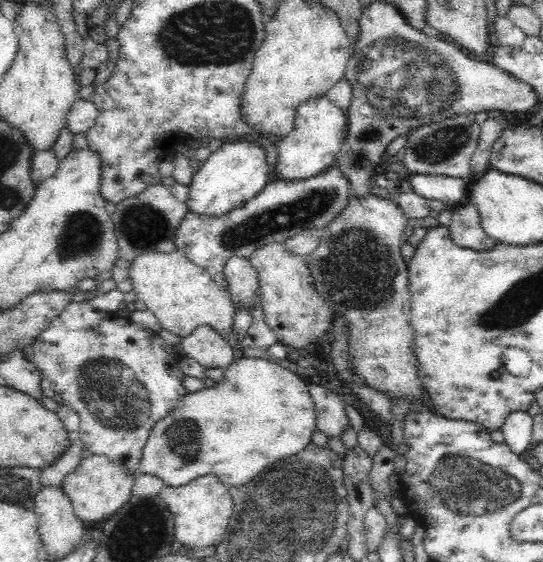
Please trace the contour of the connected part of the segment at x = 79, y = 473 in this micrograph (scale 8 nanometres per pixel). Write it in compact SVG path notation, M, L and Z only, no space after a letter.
M93 455L82 459L60 484L62 492L70 499L74 514L85 524L100 525L129 503L134 478L126 467L113 463L106 455Z

